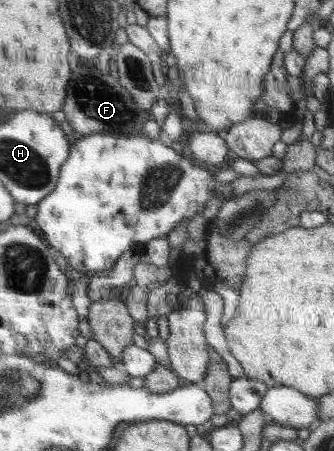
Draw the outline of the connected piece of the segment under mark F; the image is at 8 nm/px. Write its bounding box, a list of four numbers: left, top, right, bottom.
[62,55,151,136]

